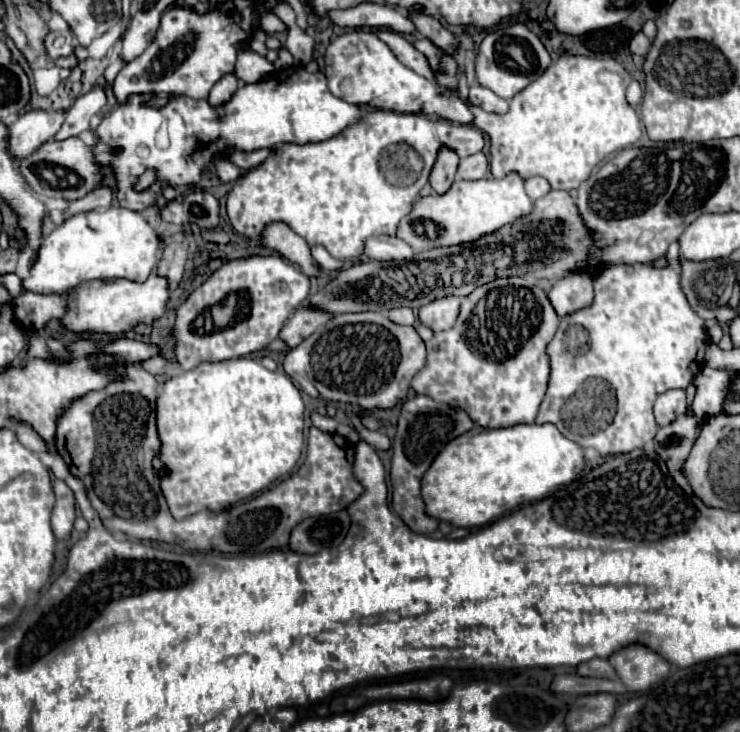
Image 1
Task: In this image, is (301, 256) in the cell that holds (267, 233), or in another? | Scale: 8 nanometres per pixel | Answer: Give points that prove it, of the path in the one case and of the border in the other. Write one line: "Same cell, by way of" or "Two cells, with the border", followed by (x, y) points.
Same cell, by way of (284, 248)

